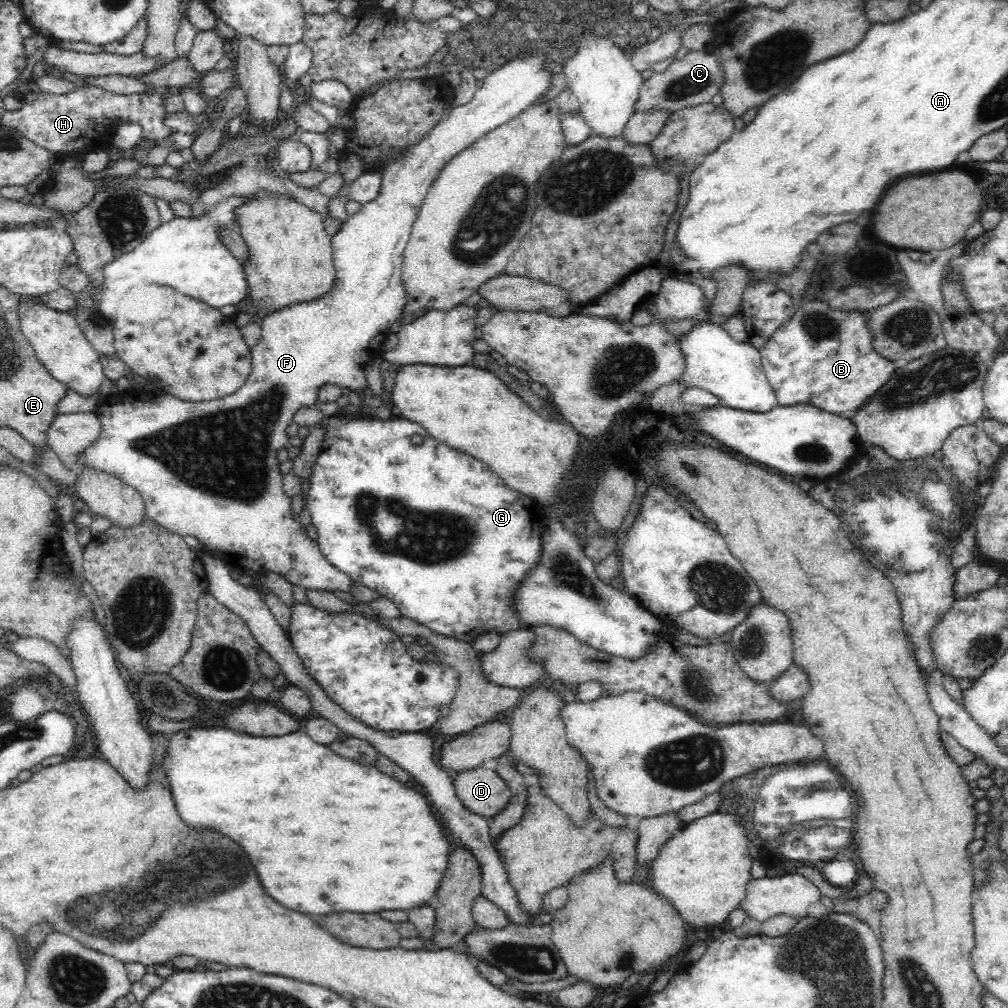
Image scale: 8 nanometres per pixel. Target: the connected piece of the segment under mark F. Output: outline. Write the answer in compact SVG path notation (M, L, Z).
M526 54L526 56L520 56L520 58L510 60L510 62L504 64L502 68L494 70L494 72L484 80L484 88L476 92L474 99L472 99L469 104L452 109L450 114L448 114L448 118L446 118L446 120L443 119L432 128L428 136L425 136L419 144L416 144L411 150L403 153L398 159L395 159L385 169L381 170L381 185L378 194L372 200L361 204L360 210L353 216L350 216L342 225L342 228L331 236L335 277L333 286L330 287L328 294L320 295L316 299L300 301L289 304L288 306L283 306L258 320L261 328L261 337L253 347L249 347L250 359L252 360L250 374L246 377L245 382L237 388L236 392L222 397L221 399L214 399L213 401L205 400L197 403L176 399L172 395L148 396L146 393L138 393L137 396L141 396L138 398L136 397L135 391L132 397L130 392L126 393L122 391L118 393L116 395L116 402L114 402L114 395L110 395L110 398L106 398L106 400L101 401L100 404L95 406L94 413L98 417L97 421L100 425L100 432L97 434L97 437L74 458L75 468L78 470L86 465L86 467L96 468L100 472L110 473L120 480L123 480L143 498L148 519L154 520L159 526L166 527L166 530L176 532L183 537L196 536L196 538L199 538L206 546L208 550L207 554L211 555L213 558L222 560L226 564L238 564L238 566L242 566L242 568L252 568L252 570L256 570L259 574L260 570L272 570L272 572L288 578L290 582L296 582L296 584L302 586L302 588L318 588L318 591L326 590L326 592L342 595L350 600L351 593L355 588L354 580L344 572L339 572L334 566L330 565L330 562L326 561L326 558L322 556L320 548L316 546L316 542L310 542L310 540L306 538L306 534L298 528L300 524L298 524L296 520L290 518L290 502L288 502L288 498L282 494L282 488L280 488L280 476L278 476L279 462L276 462L276 452L282 449L285 444L288 444L286 427L293 421L293 416L298 411L298 408L314 405L318 402L317 392L320 386L328 383L336 384L342 389L348 387L350 390L360 393L364 393L364 390L368 388L368 381L364 375L364 368L381 356L381 345L390 333L388 331L389 327L394 320L400 316L402 309L407 303L406 287L402 284L403 255L405 254L406 246L410 240L412 228L415 221L418 219L421 204L425 199L430 185L436 180L437 174L442 170L442 167L444 167L453 156L469 148L478 141L480 136L485 135L488 131L494 130L501 124L506 124L506 122L519 116L523 111L526 111L534 104L534 100L538 99L538 96L542 96L542 94L549 90L550 84L553 82L550 82L550 72L540 72L540 62L542 62L542 58L544 58L543 54Z

